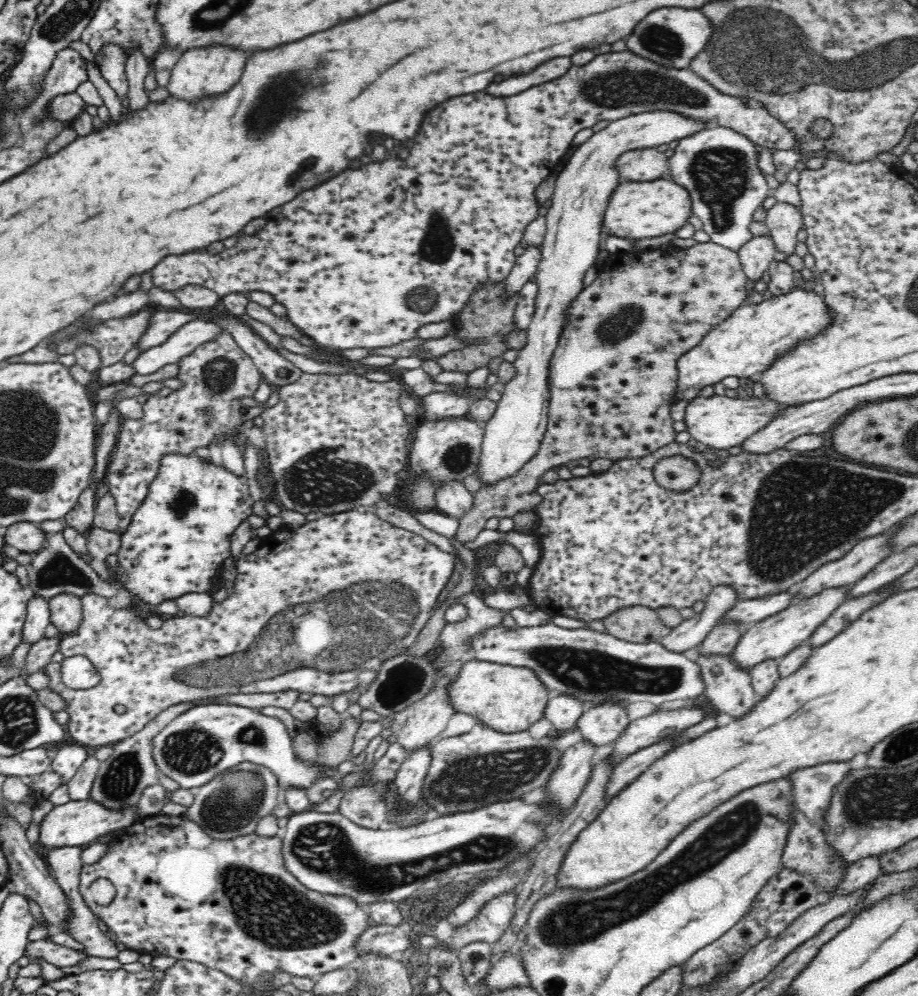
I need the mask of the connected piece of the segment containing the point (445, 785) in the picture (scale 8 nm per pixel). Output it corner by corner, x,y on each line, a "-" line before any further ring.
478,724
468,734
441,737
430,748
432,761
422,782
422,803
441,817
518,800
524,794
546,786
561,758
554,748
558,736
550,734
536,740
527,731
499,734

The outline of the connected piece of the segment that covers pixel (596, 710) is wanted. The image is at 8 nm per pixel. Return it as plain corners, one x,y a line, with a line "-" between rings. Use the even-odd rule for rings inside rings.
608,703
588,707
578,720
576,729
580,731
582,739
590,741
596,749
618,739
628,724
626,706

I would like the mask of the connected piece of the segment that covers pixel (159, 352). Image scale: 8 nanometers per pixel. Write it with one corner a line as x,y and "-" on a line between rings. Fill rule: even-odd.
202,319
186,322
166,342
142,351
135,358
132,364
135,374
146,378
168,364
179,364
179,360
192,354
200,343
216,338
221,329
221,325

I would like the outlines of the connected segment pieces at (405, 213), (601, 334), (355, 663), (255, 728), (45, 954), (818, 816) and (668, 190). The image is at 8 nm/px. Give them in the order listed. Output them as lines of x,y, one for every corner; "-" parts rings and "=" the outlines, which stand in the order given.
624,50
624,52
610,52
602,54
602,66
598,64
586,64
586,66
572,66
564,76
554,78
550,82
540,84
540,86
531,86
528,90
523,90
512,96
490,96
486,92
476,92
476,94
464,94
450,98
442,102
440,106
432,108
424,122
420,125
418,134
414,136
414,144
409,148
409,156
405,159
398,157
398,150
388,145
385,151
385,157
381,161
372,161
361,165
358,169
346,168
342,172
334,175
330,180
318,184
297,194
297,197
284,206
274,208
266,216
266,224
258,230
257,234
246,235
240,238
240,241
234,248
226,248
219,254
205,252
205,249
188,252
185,254
170,254
161,262
158,262
152,268
152,277
154,277
154,286
159,286
164,290
174,290
186,285
200,285
209,288
225,298
229,294
247,293
253,290
267,292
272,295
276,303
280,303
286,309
286,318
292,325
298,328
299,332
308,335
316,346
322,346
324,349
332,351
346,350
346,348
368,348
370,350
377,348
386,348
400,345
417,337
419,328
432,322
444,322
452,320
456,314
462,312
466,306
470,306
470,300
475,292
490,283
503,282
515,266
517,246
521,246
524,239
525,230
530,222
534,222
538,216
537,201
538,185
541,185
555,170
558,164
562,163
564,155
572,148
572,140
578,132
581,131
581,124
592,125
602,120
614,122
630,115
656,112
664,110
666,112
676,113
704,123
704,125
724,127
732,129
749,138
755,144
765,148
774,148
774,150
792,150
798,139
794,133
786,129
782,122
774,118
769,111
762,106
752,106
748,101
741,98
730,98
716,90
709,82
702,80
690,68
672,68
664,66
646,58
638,58
638,54
=
706,242
704,244
697,243
695,246
692,246
692,248
686,248
686,249
678,249
674,250
674,248
670,248
671,250
660,250
654,249
651,251
642,251
642,252
635,252
635,251
626,251
622,252
622,256
616,256
614,260
609,260
603,262
600,266
600,272
596,275
598,278
592,282
592,284
586,286
586,288
581,292
580,296
578,296
578,300
570,306
570,318
567,318
567,323
565,326
565,329
562,331
560,340
558,341
556,350
553,352
553,357
550,361
550,385
549,389
551,392
550,395
550,406
549,406
549,417
548,417
548,426
546,429
545,439
541,442
541,447
538,449
538,452
534,455
534,458
532,460
529,460
524,466
521,471
518,471
513,477
507,478
504,481
497,482
495,485
490,485
489,487
486,487
484,485
483,487
480,487
478,491
474,492
474,510
470,510
470,514
466,516
464,519
459,520
459,526
456,530
455,538
460,541
462,545
464,545
464,548
466,547
466,544
468,542
473,542
475,538
480,534
481,530
485,529
485,524
488,522
488,519
491,518
513,518
518,512
521,511
532,511
534,506
538,504
540,501
540,498
538,495
536,495
536,488
540,484
539,478
546,472
546,470
553,469
554,467
560,467
563,463
570,462
570,460
578,460
579,458
584,458
585,456
589,456
591,454
594,454
597,458
607,458
608,460
617,461
623,458
642,458
646,456
647,454
652,454
653,452
656,452
658,449
664,448
667,444
674,443
674,437
675,432
674,428
672,427
672,418
670,417
670,406
674,404
674,402
677,402
674,397
672,397
672,394
674,394
674,388
676,388
676,380
678,379
678,370
676,369
676,362
678,358
680,358
686,351
690,350
691,348
694,348
702,338
710,332
714,328
714,326
718,326
721,322
724,322
732,313
734,313
738,308
741,308
745,303
749,302
747,298
746,293
746,280
747,276
743,272
743,267
741,266
741,261
739,258
739,255
737,252
734,252
732,250
729,250
728,248
719,246
714,244
714,242
=
354,509
343,511
338,514
319,516
314,521
306,521
304,526
297,529
282,528
272,533
261,535
261,543
258,549
252,554
241,555
235,564
236,577
232,589
226,599
214,602
210,612
206,616
194,616
184,614
173,616
164,621
162,628
154,629
146,623
146,620
133,608
115,608
108,603
108,597
100,594
86,594
81,597
83,619
74,633
65,634
61,640
60,648
65,657
82,654
90,659
96,671
98,671
99,683
86,690
76,690
64,684
60,674
60,664
50,662
42,666
40,670
48,677
46,688
60,695
66,701
64,711
69,715
69,722
66,724
66,733
70,735
82,746
103,747
105,744
118,743
125,738
133,736
136,732
143,730
148,722
152,722
162,714
169,706
182,704
183,702
198,702
210,700
218,696
233,694
256,694
280,692
284,690
297,690
298,692
310,692
310,694
324,694
324,696
334,696
336,694
348,693
362,686
366,686
375,676
378,676
380,667
391,658
402,655
416,642
418,634
424,628
426,622
438,602
440,592
444,590
448,580
454,570
453,553
440,550
435,544
426,540
423,536
398,528
389,522
382,521
374,512
369,509
=
206,702
186,710
160,730
153,738
152,745
152,755
160,774
172,778
186,790
196,791
217,774
229,773
234,766
246,761
274,771
282,788
298,787
307,790
316,780
320,768
328,769
325,774
330,777
333,771
328,766
307,766
296,760
292,738
282,720
259,714
257,709
233,704
=
29,940
24,950
24,955
29,962
37,962
39,959
54,964
58,968
76,966
87,958
87,953
80,953
76,950
58,945
52,940
=
848,761
822,763
792,770
784,778
791,783
790,793
797,808
823,828
824,814
834,787
844,781
850,768
=
668,173
648,182
624,181
614,189
603,220
604,234
629,240
654,238
675,233
692,216
692,197

